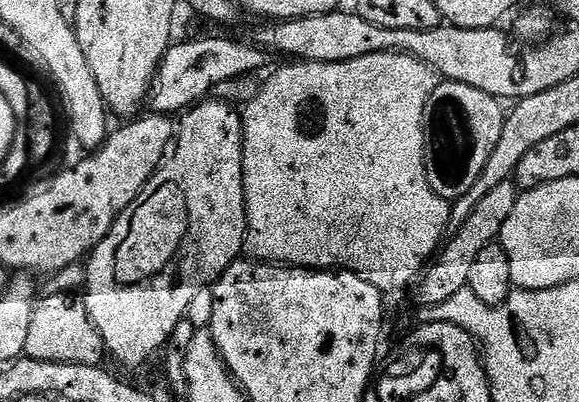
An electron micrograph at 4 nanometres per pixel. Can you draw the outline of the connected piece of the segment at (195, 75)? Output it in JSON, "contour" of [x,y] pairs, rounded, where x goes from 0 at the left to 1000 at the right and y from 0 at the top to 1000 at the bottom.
{"contour":[[[339,95],[332,104],[302,102],[273,164],[266,211],[259,216],[257,261],[276,284],[313,286],[342,256],[358,251],[368,236],[373,209],[444,187],[444,174],[456,172],[466,152],[470,144],[461,127],[428,100],[408,104],[401,95]]]}

